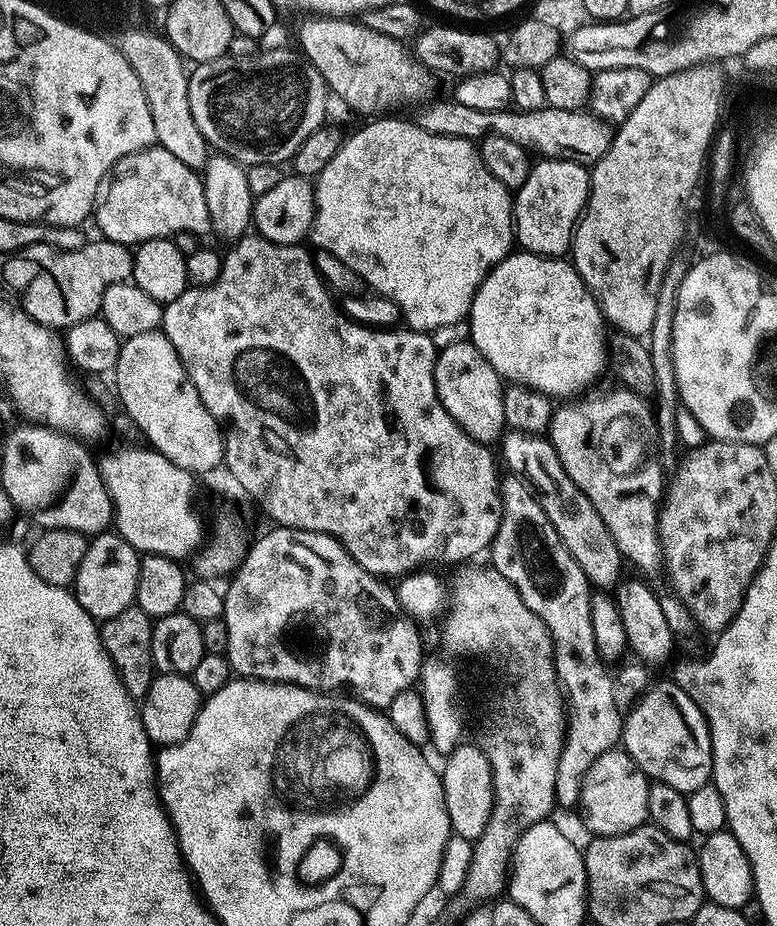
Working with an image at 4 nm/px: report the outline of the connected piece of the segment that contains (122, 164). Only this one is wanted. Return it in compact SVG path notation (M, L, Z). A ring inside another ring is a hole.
M159 146L126 154L126 158L116 163L114 175L103 193L102 202L97 203L94 215L105 240L113 240L129 246L154 238L172 238L177 232L191 232L193 236L203 238L213 231L210 211L207 209L206 197L203 193L203 179L198 175L197 169L186 166L186 162L174 158L170 150Z

